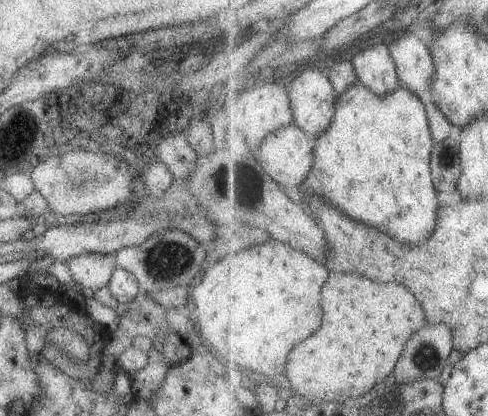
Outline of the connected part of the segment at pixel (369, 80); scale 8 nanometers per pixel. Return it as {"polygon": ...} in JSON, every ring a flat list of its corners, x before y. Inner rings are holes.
{"polygon":[[378,44,352,59,359,83,379,96,393,94,401,85,395,59,389,46]]}

